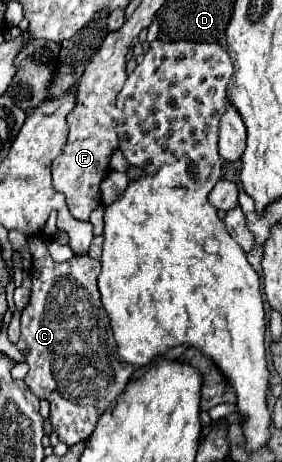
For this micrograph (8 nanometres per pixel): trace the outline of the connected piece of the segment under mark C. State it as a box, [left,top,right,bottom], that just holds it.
[17,234,135,446]

